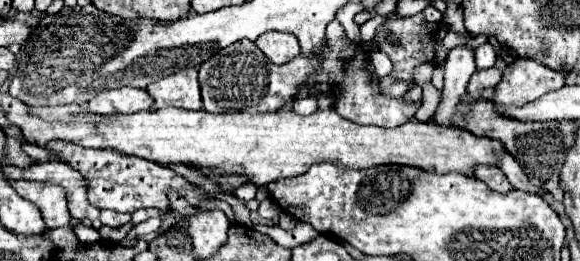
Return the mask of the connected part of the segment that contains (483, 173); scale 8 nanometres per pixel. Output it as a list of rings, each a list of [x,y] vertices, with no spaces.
[[[487,164],[485,166],[475,166],[473,176],[483,180],[495,192],[509,192],[509,190],[513,190],[513,186],[507,182],[505,174],[497,166],[487,166]]]

